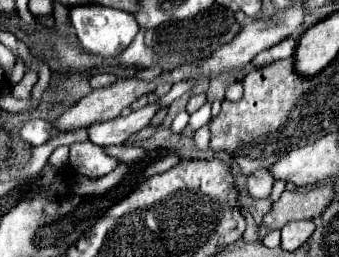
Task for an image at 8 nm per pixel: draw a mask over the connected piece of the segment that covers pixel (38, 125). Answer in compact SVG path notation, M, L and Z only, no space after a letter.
M34 119L34 121L28 121L28 123L22 127L20 137L22 137L28 145L36 147L36 145L44 145L44 143L50 139L52 129L54 129L54 127L52 127L50 121Z

